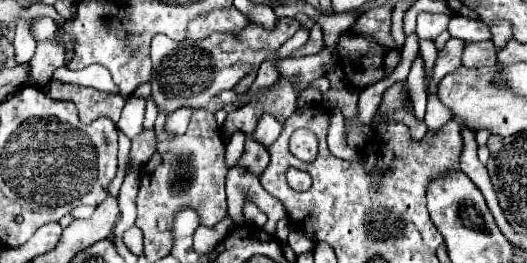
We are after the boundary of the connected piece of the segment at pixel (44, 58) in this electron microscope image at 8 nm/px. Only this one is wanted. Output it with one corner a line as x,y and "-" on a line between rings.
40,41
36,45
36,55
30,61
28,85
46,87
46,83
52,79
52,73
62,65
66,65
64,45
56,41

